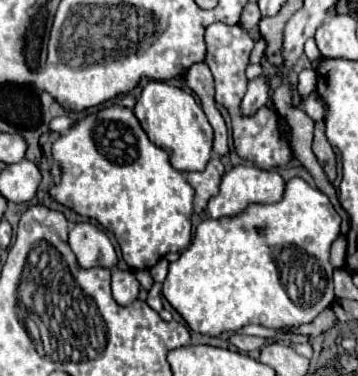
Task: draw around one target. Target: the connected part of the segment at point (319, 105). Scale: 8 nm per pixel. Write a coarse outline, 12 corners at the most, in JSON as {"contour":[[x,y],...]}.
{"contour":[[318,92],[308,96],[304,110],[310,118],[322,120],[326,104]]}

